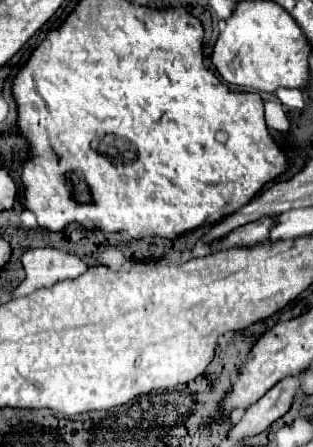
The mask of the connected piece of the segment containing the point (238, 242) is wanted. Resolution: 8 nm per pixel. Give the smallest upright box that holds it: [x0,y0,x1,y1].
[216,217,274,247]

